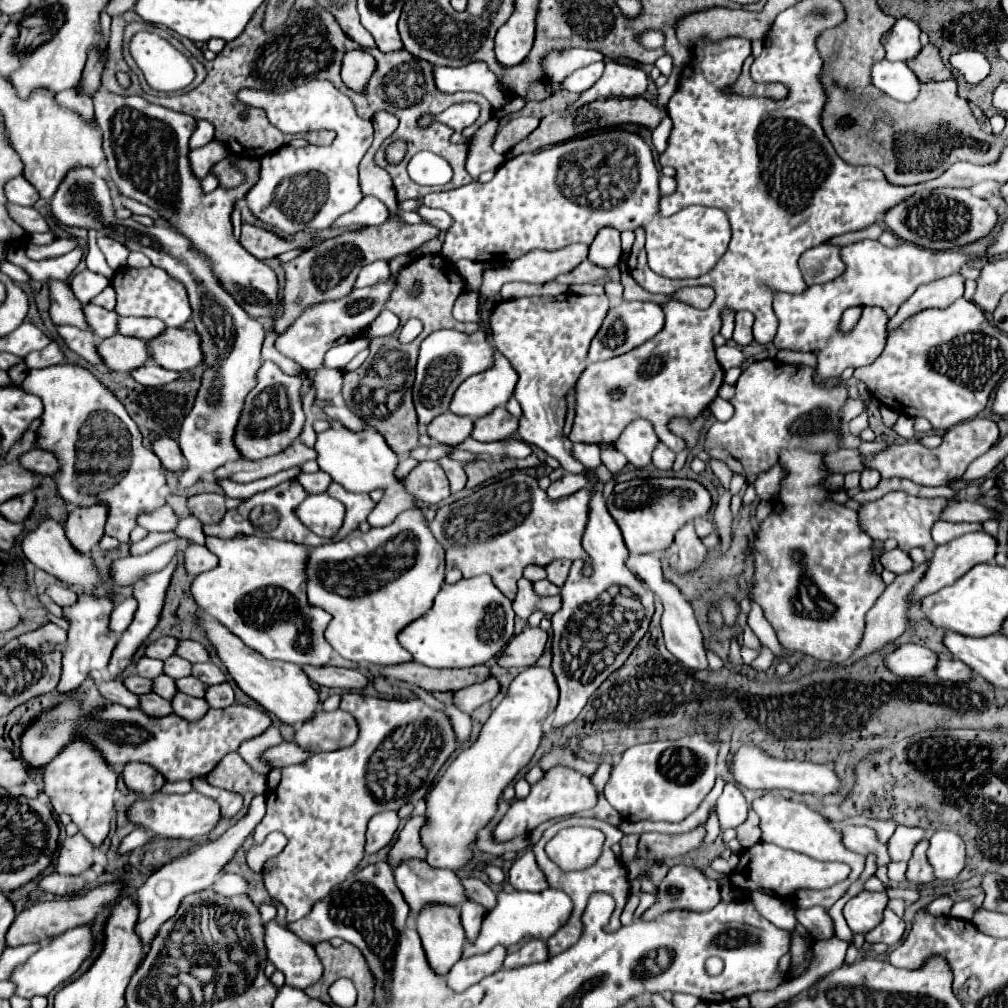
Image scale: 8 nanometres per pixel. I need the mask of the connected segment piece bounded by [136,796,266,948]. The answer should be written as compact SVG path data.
M254 796L252 804L250 804L250 810L248 814L238 820L232 828L228 828L220 838L204 844L204 846L198 846L196 850L192 850L188 856L184 858L178 858L166 866L162 866L160 870L156 870L142 888L138 888L138 924L136 924L136 934L140 936L142 940L142 946L148 948L152 938L156 936L158 928L176 914L178 910L178 904L182 902L184 896L192 894L192 892L200 892L204 888L210 888L218 876L218 872L222 870L222 866L226 862L230 862L234 858L234 854L242 848L242 844L246 842L246 838L252 834L252 830L256 828L256 824L262 820L266 812L266 798L264 796Z

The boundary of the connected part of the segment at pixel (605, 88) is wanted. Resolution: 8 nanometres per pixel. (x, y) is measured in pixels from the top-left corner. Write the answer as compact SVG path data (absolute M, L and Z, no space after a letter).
M606 60L606 70L602 78L580 98L568 106L568 112L582 108L594 100L610 98L610 96L640 96L648 86L648 76L638 66L624 66L614 60Z

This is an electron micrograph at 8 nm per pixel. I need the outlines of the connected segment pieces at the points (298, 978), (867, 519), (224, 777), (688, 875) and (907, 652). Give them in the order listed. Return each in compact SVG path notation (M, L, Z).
M276 920L266 924L264 940L268 944L268 958L286 976L286 984L304 990L320 980L322 964L310 944L280 928Z
M890 492L876 502L866 502L858 510L858 514L862 520L864 532L868 530L870 538L880 542L894 538L898 542L898 548L904 552L910 552L912 548L922 548L924 552L930 554L936 550L930 530L940 520L940 514L946 508L946 504L948 504L946 498L920 498L920 496L910 496L906 492Z
M236 752L224 756L224 760L220 760L220 764L210 772L206 780L210 786L240 794L246 794L248 790L254 794L264 794L266 790L266 778L256 774Z
M674 866L658 886L656 902L642 914L642 920L656 920L670 910L706 912L720 902L720 888L716 880L706 878L694 866Z
M904 644L886 656L888 668L904 678L920 678L936 670L938 654L918 644Z

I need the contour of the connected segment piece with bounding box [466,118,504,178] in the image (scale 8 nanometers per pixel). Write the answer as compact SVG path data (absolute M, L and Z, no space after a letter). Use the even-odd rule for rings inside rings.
M492 118L472 138L470 154L466 160L466 170L472 178L478 178L482 172L486 172L490 168L500 168L500 164L504 162L504 156L500 156L492 150L492 140L496 136L496 128L498 128L498 120Z

